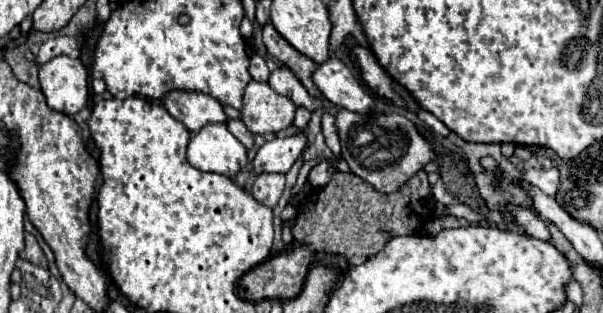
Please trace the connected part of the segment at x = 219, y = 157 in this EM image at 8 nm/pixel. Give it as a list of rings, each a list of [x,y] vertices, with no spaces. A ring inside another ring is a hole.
[[[211,123],[191,135],[189,163],[199,171],[235,177],[247,167],[247,149],[229,133],[227,125]]]

